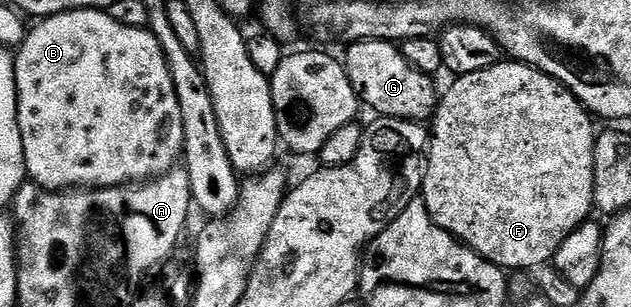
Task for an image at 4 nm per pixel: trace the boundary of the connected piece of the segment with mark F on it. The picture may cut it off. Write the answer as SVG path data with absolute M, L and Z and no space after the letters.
M499 60L492 68L484 72L463 74L453 79L454 83L441 95L440 101L432 115L434 130L428 134L428 153L424 158L424 173L420 197L426 203L430 219L440 228L444 228L455 238L466 243L482 258L495 262L507 271L533 271L535 267L547 265L553 259L554 253L564 244L566 237L577 226L582 225L591 217L594 210L594 130L595 119L589 110L578 101L571 90L556 81L551 74L528 66L524 62Z

